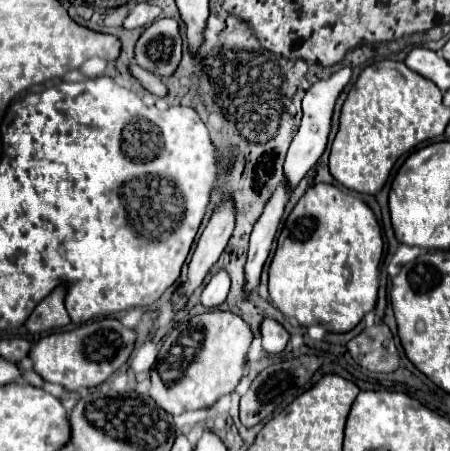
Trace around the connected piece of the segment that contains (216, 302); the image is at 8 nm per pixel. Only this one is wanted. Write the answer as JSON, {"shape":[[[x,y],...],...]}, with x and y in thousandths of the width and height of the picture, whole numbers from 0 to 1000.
{"shape":[[[493,594],[493,599],[484,599],[480,608],[471,608],[467,625],[458,630],[458,639],[453,639],[453,647],[449,647],[444,670],[449,670],[458,683],[480,683],[480,678],[489,678],[489,674],[502,665],[507,643],[511,643],[511,612],[507,612],[507,603],[498,603],[498,594]]]}

